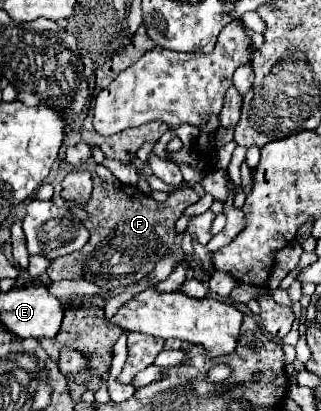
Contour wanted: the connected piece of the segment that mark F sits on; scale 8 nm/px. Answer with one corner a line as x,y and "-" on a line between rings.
96,179
92,197
82,207
88,213
88,221
84,225
90,231
90,239
80,251
54,259
48,269
48,277
52,281
86,279
104,289
144,279
172,249
176,241
174,223
182,217
182,211
196,201
198,193
194,189
180,189
164,203
158,203
150,195
140,193
138,187
130,187
120,181
106,183

